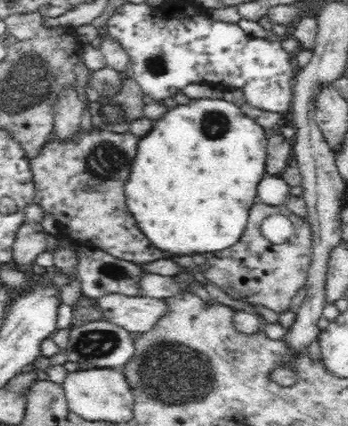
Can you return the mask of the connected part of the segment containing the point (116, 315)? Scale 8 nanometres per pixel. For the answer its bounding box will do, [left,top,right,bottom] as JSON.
[98,294,168,335]

